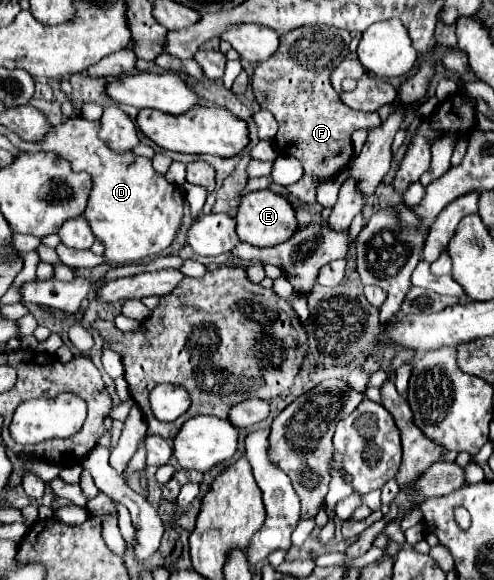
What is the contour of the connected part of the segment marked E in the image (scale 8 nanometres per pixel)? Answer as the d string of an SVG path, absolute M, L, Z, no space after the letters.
M257 190L241 198L241 204L237 208L237 236L241 242L247 242L257 248L267 248L267 246L277 246L285 242L287 238L293 236L297 230L297 220L295 220L295 210L285 200L283 196L271 192L271 190Z

